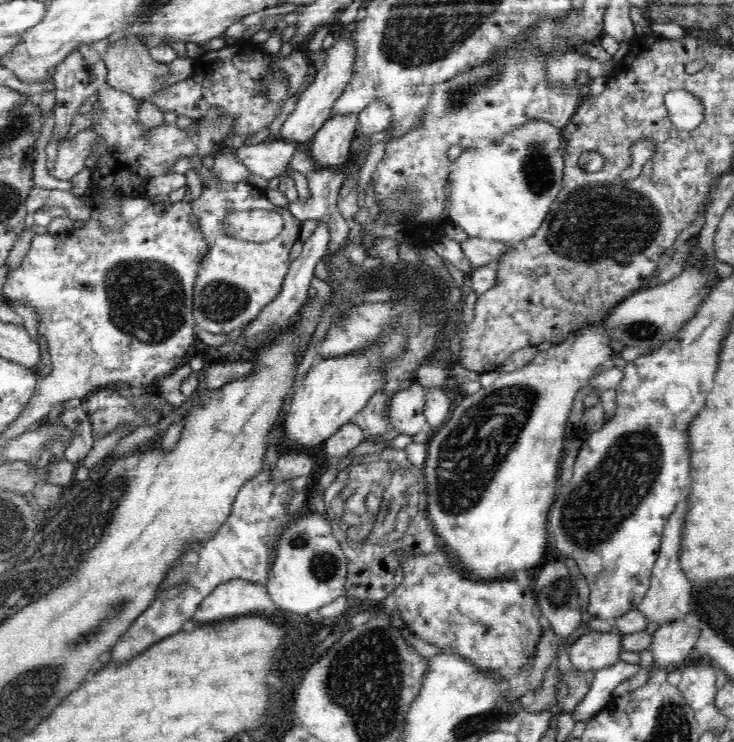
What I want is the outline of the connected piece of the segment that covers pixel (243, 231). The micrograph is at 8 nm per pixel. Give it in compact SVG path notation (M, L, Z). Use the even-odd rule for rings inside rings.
M236 210L228 214L224 230L242 242L274 242L284 230L284 218L272 210Z

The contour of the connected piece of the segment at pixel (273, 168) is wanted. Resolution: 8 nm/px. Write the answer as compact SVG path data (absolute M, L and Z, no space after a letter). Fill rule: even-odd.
M276 140L276 142L262 142L256 146L246 146L236 150L236 158L246 164L246 168L254 176L262 176L264 180L272 180L278 174L290 170L292 156L302 150L304 144L290 142L290 140Z

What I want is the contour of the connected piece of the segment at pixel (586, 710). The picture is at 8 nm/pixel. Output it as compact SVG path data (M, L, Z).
M618 660L612 666L596 670L586 698L576 706L576 722L590 720L594 714L598 714L610 702L612 692L622 682L626 682L630 676L634 676L638 672L638 668L640 668L640 664L628 664L624 660Z

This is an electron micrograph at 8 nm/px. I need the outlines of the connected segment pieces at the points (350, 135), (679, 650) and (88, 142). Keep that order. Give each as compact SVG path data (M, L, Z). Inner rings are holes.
M332 114L310 140L310 154L318 168L340 166L348 160L350 144L358 134L360 114Z
M676 618L672 622L660 624L660 628L654 632L654 642L650 646L654 654L656 664L682 664L688 662L692 656L692 650L696 648L696 642L700 638L702 628L690 626L686 618Z
M90 128L84 132L78 132L74 140L60 140L56 166L54 166L54 172L50 174L58 180L70 180L76 172L86 168L86 160L90 158L94 142L96 142L96 136Z

